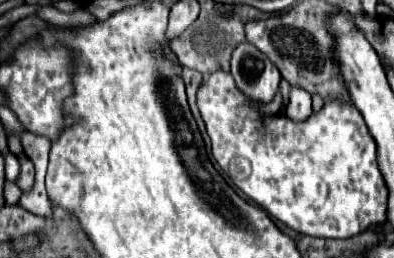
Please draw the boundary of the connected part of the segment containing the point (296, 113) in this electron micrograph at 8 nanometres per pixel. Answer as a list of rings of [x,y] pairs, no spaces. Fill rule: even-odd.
[[[293,86],[291,88],[291,100],[289,100],[285,114],[289,116],[289,120],[307,120],[311,116],[311,96],[309,96],[309,92]]]

